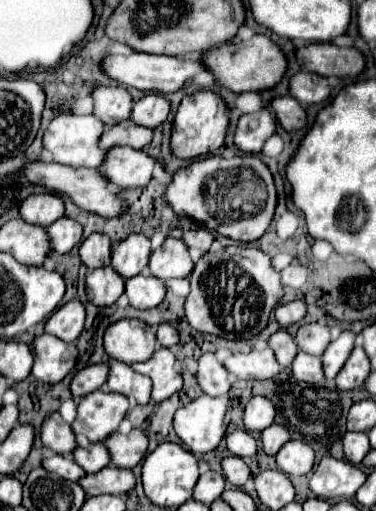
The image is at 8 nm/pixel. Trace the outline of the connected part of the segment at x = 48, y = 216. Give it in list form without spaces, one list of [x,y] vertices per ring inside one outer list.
[[[51,193],[29,195],[19,205],[21,219],[31,223],[31,225],[41,225],[41,227],[47,227],[49,223],[63,217],[63,211],[65,211],[63,201],[57,195],[51,195]]]

